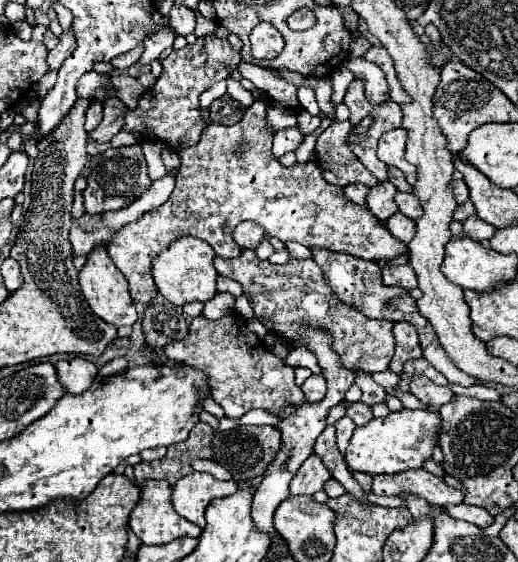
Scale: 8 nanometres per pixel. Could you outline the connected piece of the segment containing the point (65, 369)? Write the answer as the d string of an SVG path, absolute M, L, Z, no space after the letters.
M65 358L55 364L57 378L67 394L81 394L85 392L97 374L97 366L85 358Z

